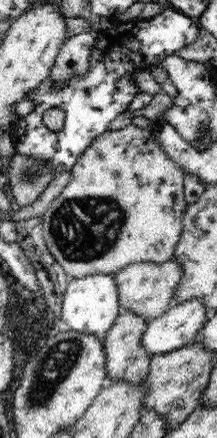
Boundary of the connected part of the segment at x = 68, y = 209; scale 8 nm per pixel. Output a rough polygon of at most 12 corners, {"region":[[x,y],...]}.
{"region":[[164,122],[106,129],[41,216],[70,279],[174,258]]}

